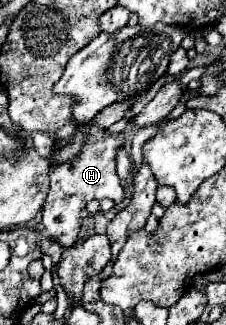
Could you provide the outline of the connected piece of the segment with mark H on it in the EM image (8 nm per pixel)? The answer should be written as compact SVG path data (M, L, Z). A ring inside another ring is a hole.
M94 125L90 127L88 139L76 157L58 165L50 165L50 193L42 209L42 223L48 235L64 249L72 247L78 239L78 231L82 227L80 211L88 201L112 199L114 203L122 203L126 199L126 191L116 175L116 153L120 147L124 147L124 133L106 133L106 129Z

